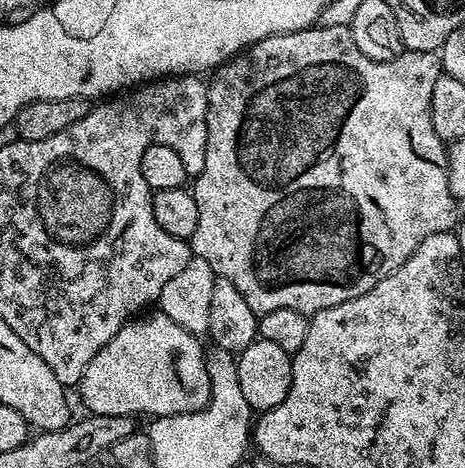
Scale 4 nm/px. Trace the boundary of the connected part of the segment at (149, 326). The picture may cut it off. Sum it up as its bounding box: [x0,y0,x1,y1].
[78,311,212,418]

